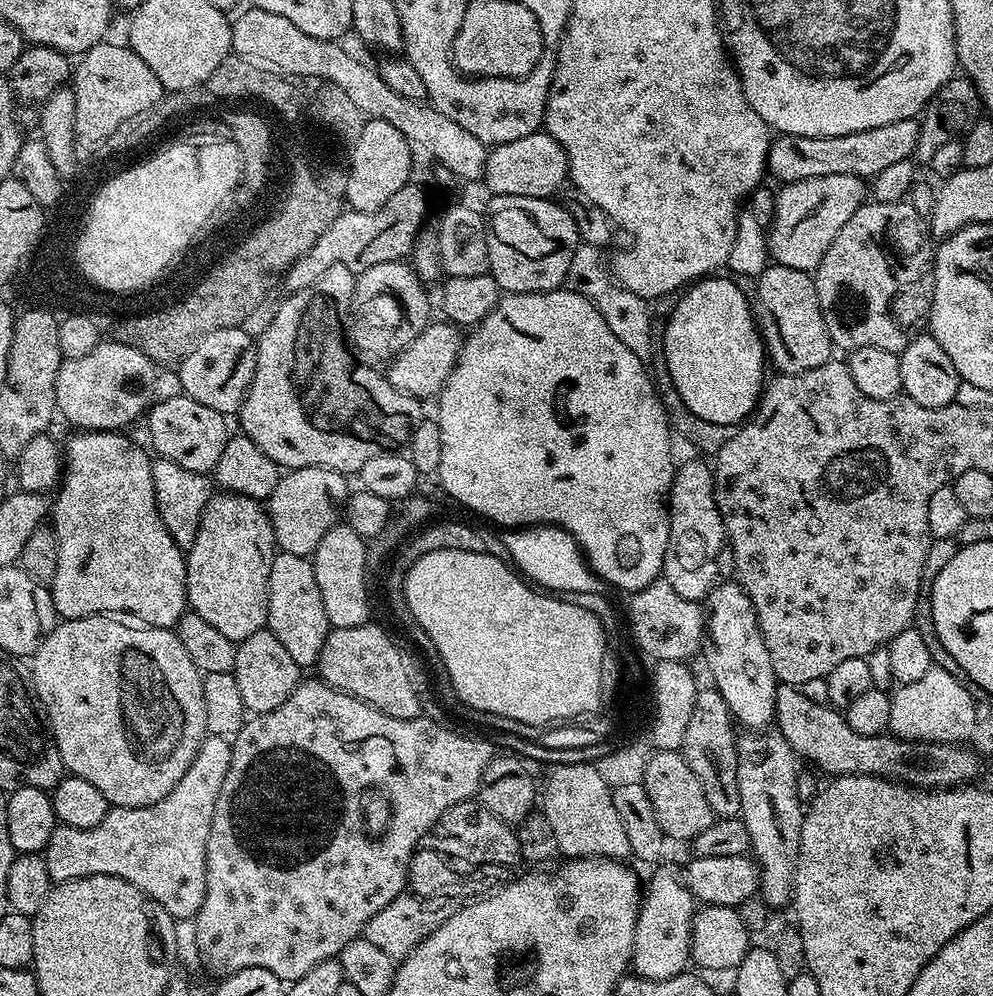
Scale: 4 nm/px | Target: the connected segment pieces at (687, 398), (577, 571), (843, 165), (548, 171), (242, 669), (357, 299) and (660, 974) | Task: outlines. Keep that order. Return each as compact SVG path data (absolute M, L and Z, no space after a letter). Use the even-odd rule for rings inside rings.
M720 274L701 278L679 297L681 300L664 328L664 364L672 379L671 387L694 415L706 422L739 425L753 415L765 387L766 349L749 297L744 297L735 279L727 279L723 280Z
M533 525L524 529L511 529L505 533L506 550L516 562L515 567L535 585L550 592L594 593L598 590L598 577L589 566L579 544L567 531L556 525Z
M912 117L874 130L862 130L841 136L785 136L777 135L768 151L769 177L784 184L793 184L806 178L822 178L826 174L854 174L874 178L896 162L909 159L916 151L919 121Z
M546 131L526 134L526 138L514 138L514 142L495 145L489 151L484 167L482 184L489 188L492 196L543 196L545 198L555 197L556 191L569 179L568 159L566 150L558 146L558 142Z
M267 626L259 628L254 634L250 634L250 638L236 644L232 673L242 693L242 702L252 714L278 710L278 706L282 706L282 702L290 698L302 679L302 669L296 665L294 658L290 658L282 642L274 638Z
M404 260L378 262L378 266L370 266L356 276L354 294L346 309L347 315L352 315L352 321L347 321L346 324L346 340L363 363L383 365L391 361L393 356L397 356L410 342L414 342L414 338L418 338L421 330L430 323L428 292L424 288L427 288L425 281L421 280L411 263Z
M660 866L649 880L646 880L646 887L642 892L640 901L640 913L638 922L634 926L634 946L632 947L632 963L635 975L665 980L674 978L679 972L689 967L692 955L692 918L698 911L698 901L690 894L690 890L682 879L681 873L672 868Z

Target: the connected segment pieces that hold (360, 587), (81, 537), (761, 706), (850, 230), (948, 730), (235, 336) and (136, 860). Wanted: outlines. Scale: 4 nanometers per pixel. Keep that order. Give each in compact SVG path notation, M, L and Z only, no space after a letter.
M338 522L318 542L310 559L314 578L318 578L318 594L326 606L326 618L332 628L349 628L369 623L368 616L368 548L369 545L346 522Z
M80 430L75 435L68 450L66 446L62 479L50 508L50 524L58 538L58 570L50 581L57 617L77 620L83 616L133 612L135 619L147 627L175 629L188 608L188 566L185 553L170 538L170 530L166 530L160 517L149 453L144 453L120 430Z
M729 578L728 581L717 583L713 588L712 593L706 597L706 643L702 648L702 656L708 659L708 672L712 675L711 683L722 694L722 698L726 698L726 706L732 712L733 721L737 725L743 726L748 730L764 730L773 723L776 714L776 685L778 683L776 675L774 674L774 666L770 662L770 650L766 650L766 642L762 638L760 633L760 627L758 626L758 618L756 617L756 611L754 606L750 602L750 598L744 592L744 587L741 586L735 579Z
M865 202L861 204L860 208L854 210L852 217L846 221L846 226L842 226L842 230L838 230L838 238L834 238L834 242L830 242L830 250L826 250L822 262L814 270L816 293L818 294L818 302L822 306L822 318L826 322L826 330L837 349L851 350L858 346L878 346L899 354L903 352L912 339L925 331L928 316L932 313L932 299L934 298L934 278L936 277L934 237L930 231L929 221L925 217L923 220L920 217L919 210L908 203L882 202L877 204L875 202Z
M933 666L918 682L899 685L891 693L888 732L901 740L918 740L925 744L959 744L968 742L972 735L976 736L977 701L972 701L969 685L955 671L952 672Z
M244 328L214 330L194 346L194 350L179 361L180 384L183 395L210 406L225 414L236 414L244 403L244 395L252 381L256 369L256 346L253 337Z
M207 735L194 762L190 762L190 770L182 774L182 782L178 782L178 786L174 786L174 790L162 798L162 802L141 808L109 807L106 818L102 818L98 826L90 826L90 830L60 824L54 834L50 834L50 842L42 853L50 878L56 884L87 876L122 878L138 886L138 890L145 892L151 900L157 900L173 920L191 921L202 906L202 898L206 898L206 842L210 838L210 822L214 818L218 790L222 790L222 782L226 782L231 757L232 746L225 737Z

